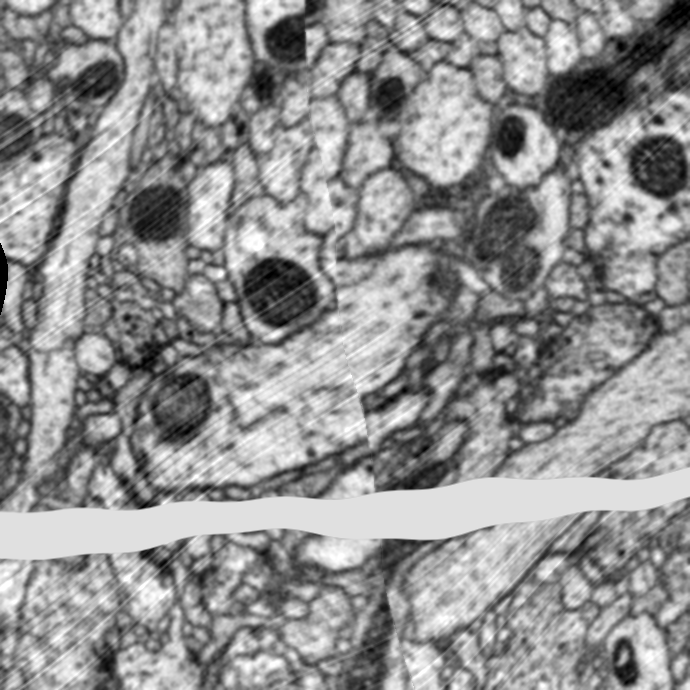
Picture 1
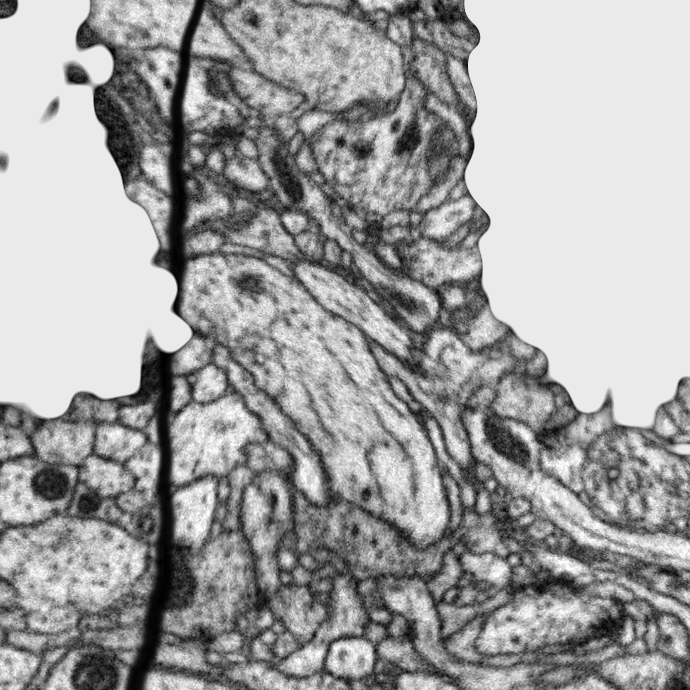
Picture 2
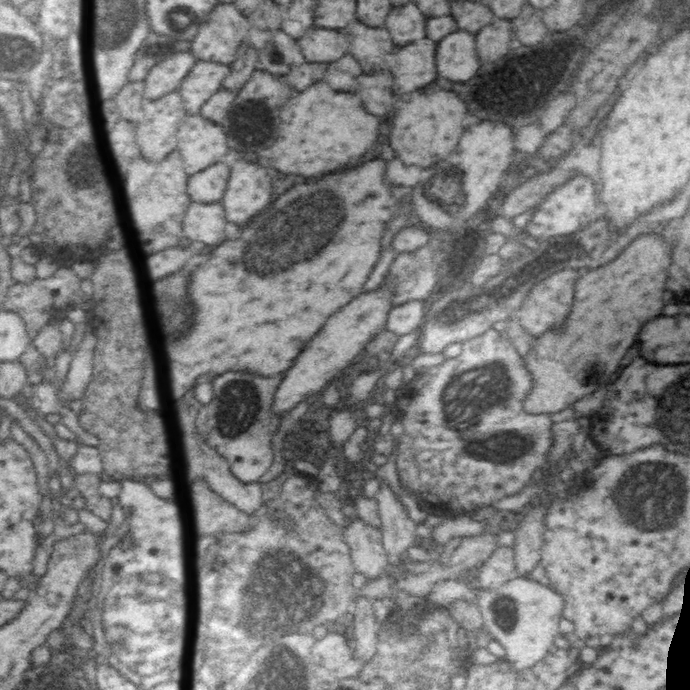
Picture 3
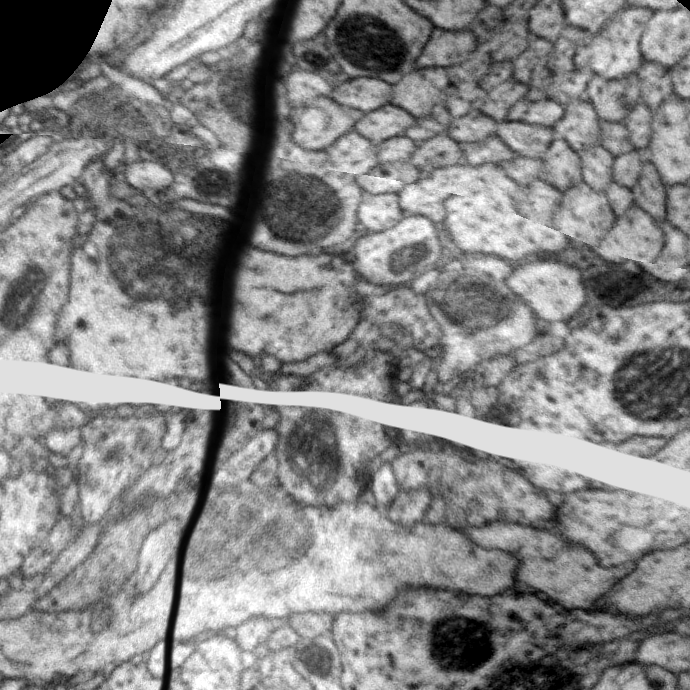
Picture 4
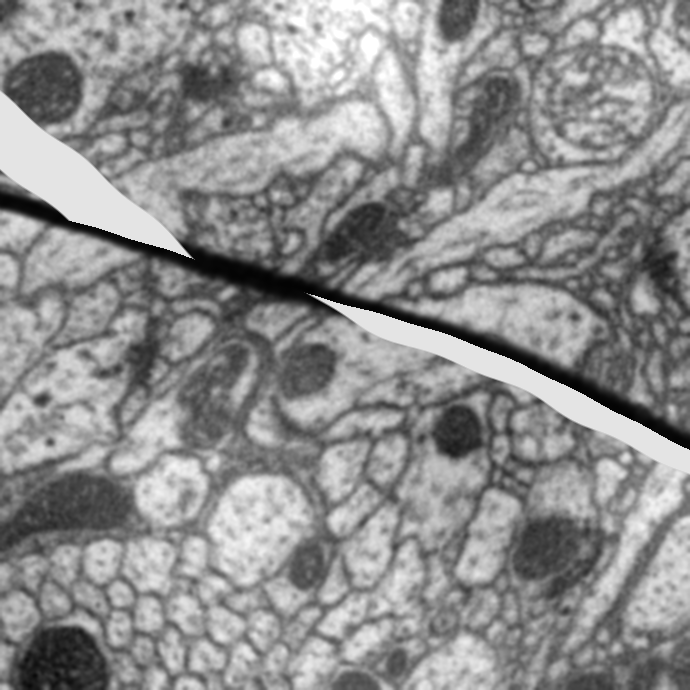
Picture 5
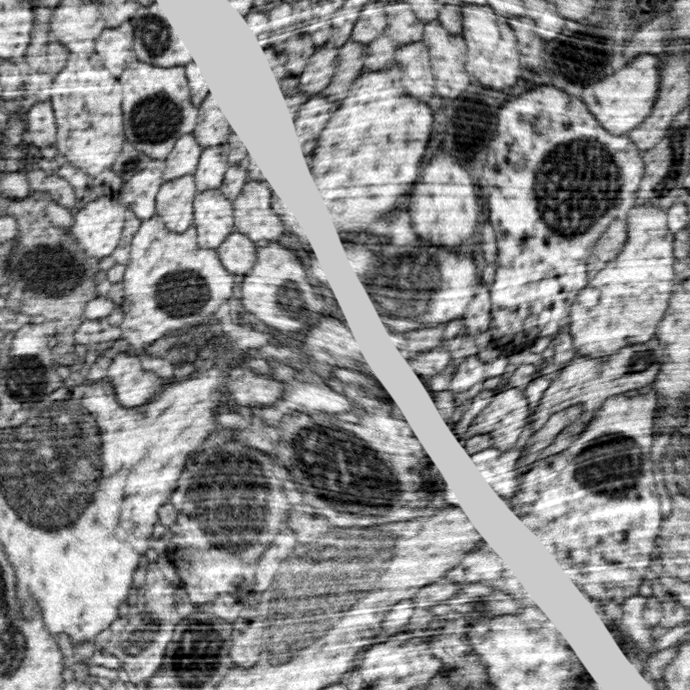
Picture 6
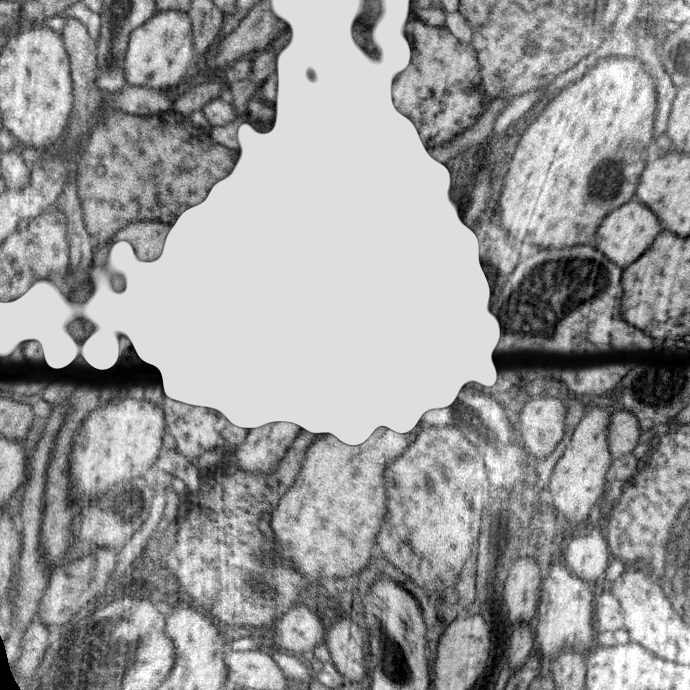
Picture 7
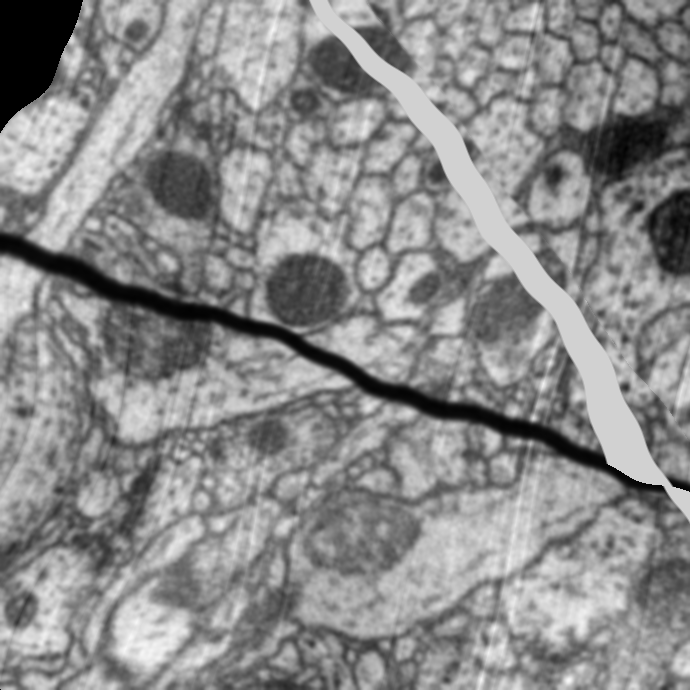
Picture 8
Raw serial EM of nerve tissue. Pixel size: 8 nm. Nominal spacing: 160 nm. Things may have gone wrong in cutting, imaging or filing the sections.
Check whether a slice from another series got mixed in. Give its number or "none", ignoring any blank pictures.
7

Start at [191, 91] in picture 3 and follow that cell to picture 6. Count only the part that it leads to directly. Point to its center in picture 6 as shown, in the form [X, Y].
[213, 163]

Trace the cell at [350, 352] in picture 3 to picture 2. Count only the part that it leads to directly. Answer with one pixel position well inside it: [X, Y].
[341, 298]

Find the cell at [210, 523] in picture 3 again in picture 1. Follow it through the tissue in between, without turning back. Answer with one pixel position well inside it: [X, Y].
[313, 639]

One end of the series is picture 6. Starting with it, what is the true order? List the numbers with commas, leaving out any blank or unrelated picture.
6, 4, 8, 1, 5, 2, 3

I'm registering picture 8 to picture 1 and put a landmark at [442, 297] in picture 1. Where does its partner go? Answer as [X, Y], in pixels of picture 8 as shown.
[440, 351]

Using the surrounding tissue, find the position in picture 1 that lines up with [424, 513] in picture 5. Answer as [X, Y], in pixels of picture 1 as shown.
[278, 217]

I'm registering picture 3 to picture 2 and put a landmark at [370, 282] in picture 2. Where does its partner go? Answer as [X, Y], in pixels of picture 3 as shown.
[327, 410]

